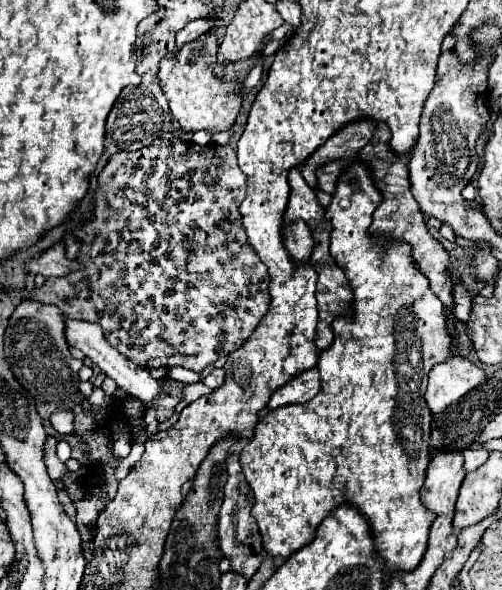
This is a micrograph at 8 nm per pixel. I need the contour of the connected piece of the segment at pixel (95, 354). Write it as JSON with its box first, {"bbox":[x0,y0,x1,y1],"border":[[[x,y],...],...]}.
{"bbox":[65,318,165,438],"border":[[[65,318],[65,338],[67,338],[67,344],[69,346],[75,346],[79,348],[81,352],[85,352],[85,356],[89,356],[109,378],[113,378],[117,382],[119,388],[123,388],[127,394],[133,394],[135,398],[139,398],[145,406],[147,406],[147,412],[145,412],[145,431],[148,438],[154,436],[159,432],[159,422],[156,419],[157,408],[155,408],[155,398],[165,392],[165,382],[163,380],[155,380],[149,376],[149,370],[145,368],[139,368],[135,366],[131,360],[125,360],[121,354],[117,354],[117,350],[113,350],[109,346],[109,342],[105,342],[103,334],[101,334],[101,326],[97,324],[91,324],[91,322],[77,322],[73,318]]]}

